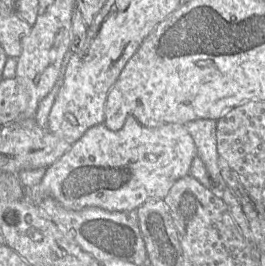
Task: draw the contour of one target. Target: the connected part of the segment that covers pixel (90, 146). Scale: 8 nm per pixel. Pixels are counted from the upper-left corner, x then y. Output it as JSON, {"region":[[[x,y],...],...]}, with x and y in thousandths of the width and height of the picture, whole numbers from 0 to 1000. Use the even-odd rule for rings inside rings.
{"region":[[[487,432],[453,489],[415,489],[389,462],[325,489],[242,583],[174,632],[147,714],[264,789],[374,778],[419,797],[513,793],[566,748],[619,748],[672,673],[717,654],[721,613],[743,583],[743,553],[698,470],[555,477]]]}

